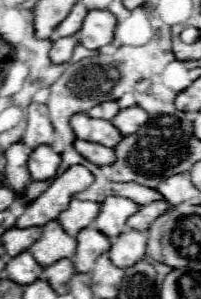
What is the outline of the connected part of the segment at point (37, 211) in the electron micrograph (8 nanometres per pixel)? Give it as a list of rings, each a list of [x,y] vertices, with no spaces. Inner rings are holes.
[[[83,164],[69,166],[63,174],[51,180],[49,188],[41,196],[37,196],[25,206],[25,212],[17,218],[17,228],[43,226],[49,220],[55,220],[59,212],[67,208],[71,196],[91,186],[93,182],[95,182],[93,172],[87,170]]]

